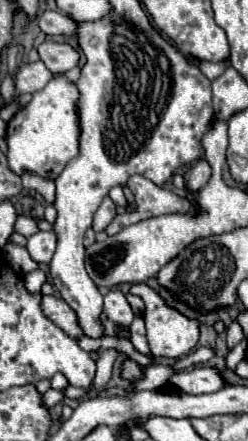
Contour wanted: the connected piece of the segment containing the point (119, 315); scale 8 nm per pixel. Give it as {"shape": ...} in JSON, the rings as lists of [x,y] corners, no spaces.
{"shape":[[[111,289],[105,295],[105,305],[103,305],[103,313],[119,327],[129,327],[133,321],[133,311],[125,299],[125,295],[117,289]]]}

